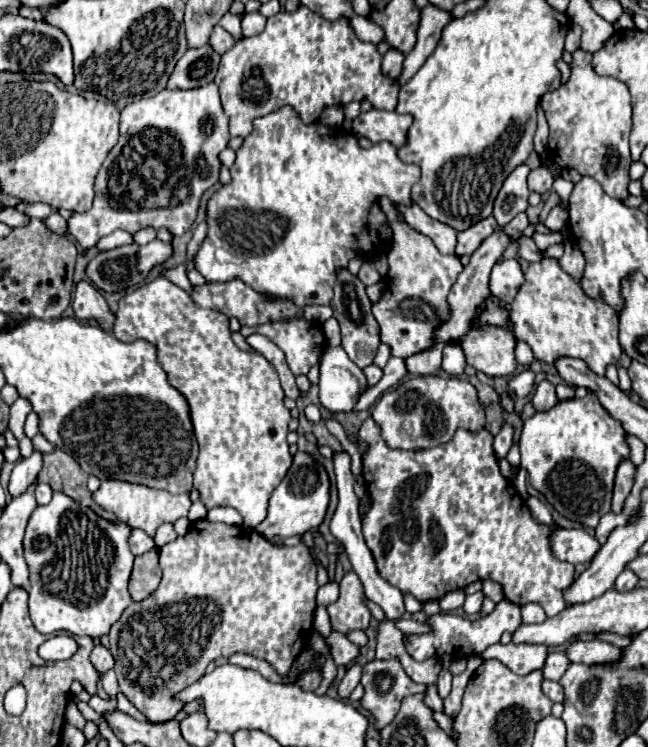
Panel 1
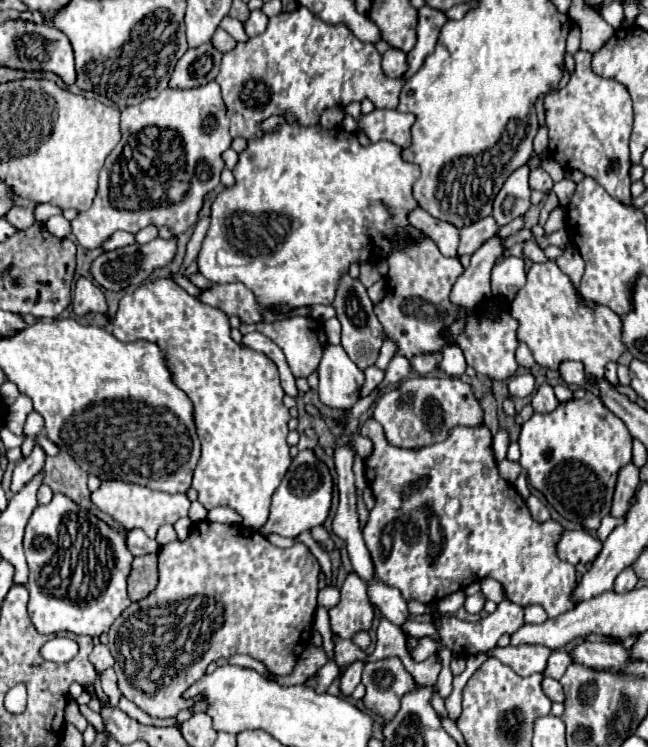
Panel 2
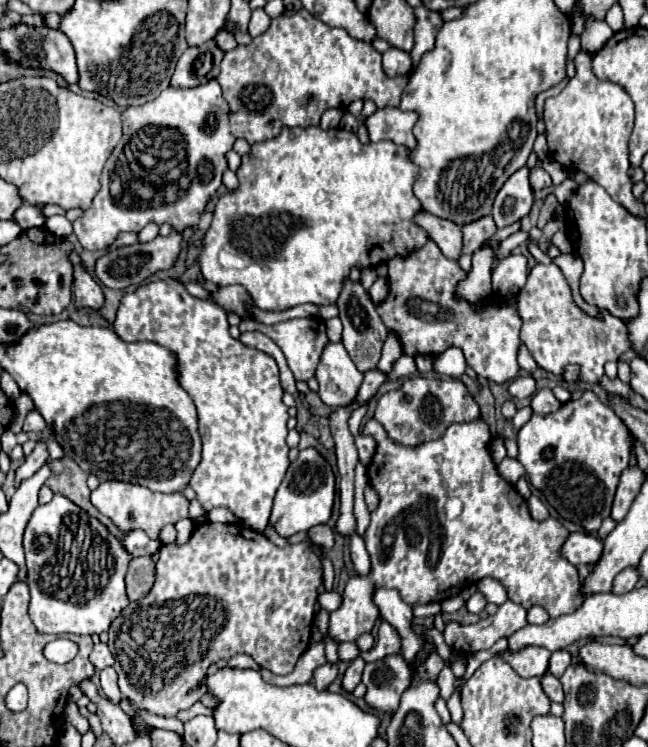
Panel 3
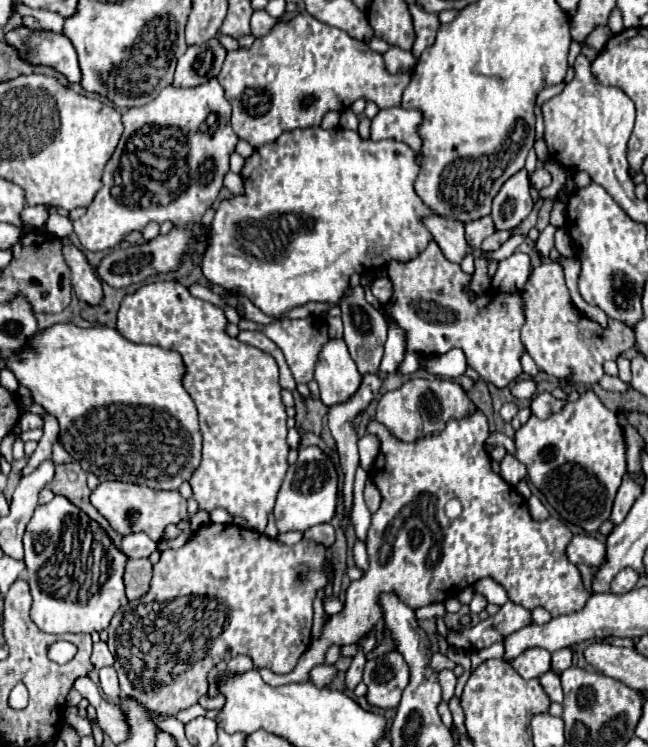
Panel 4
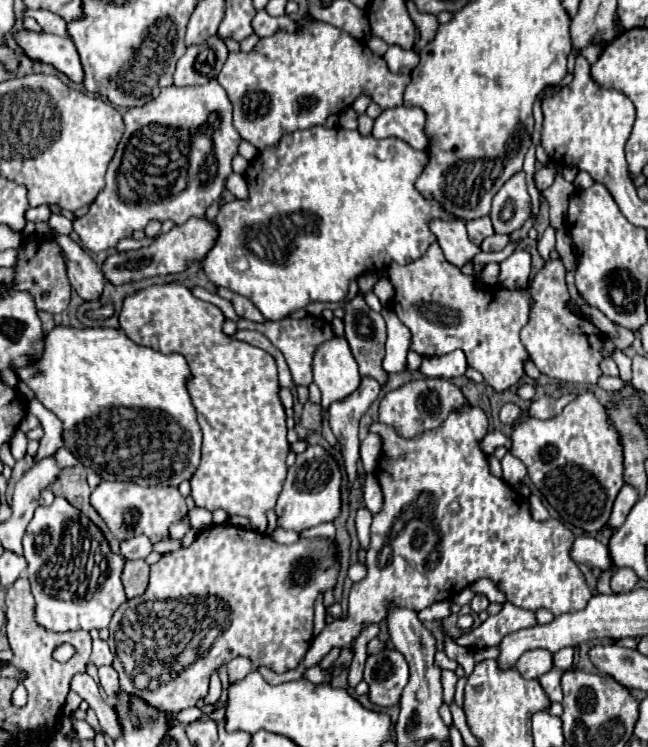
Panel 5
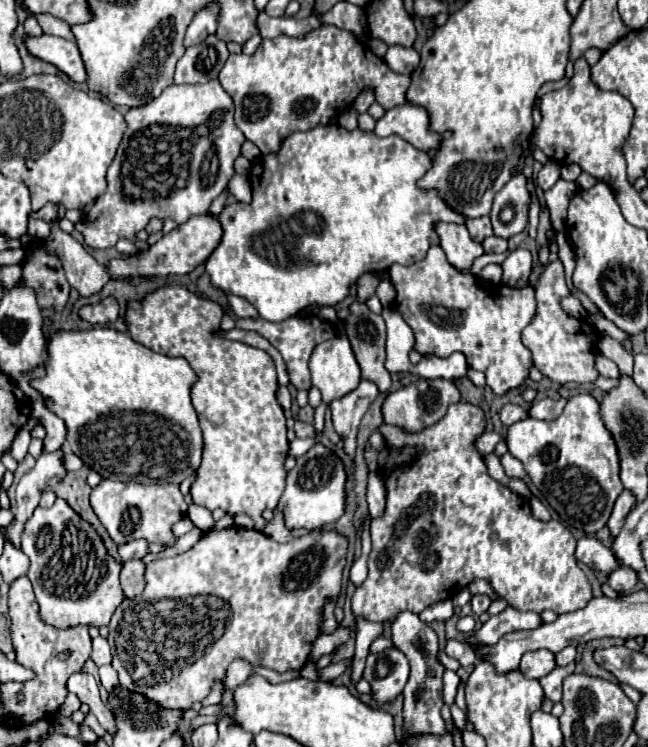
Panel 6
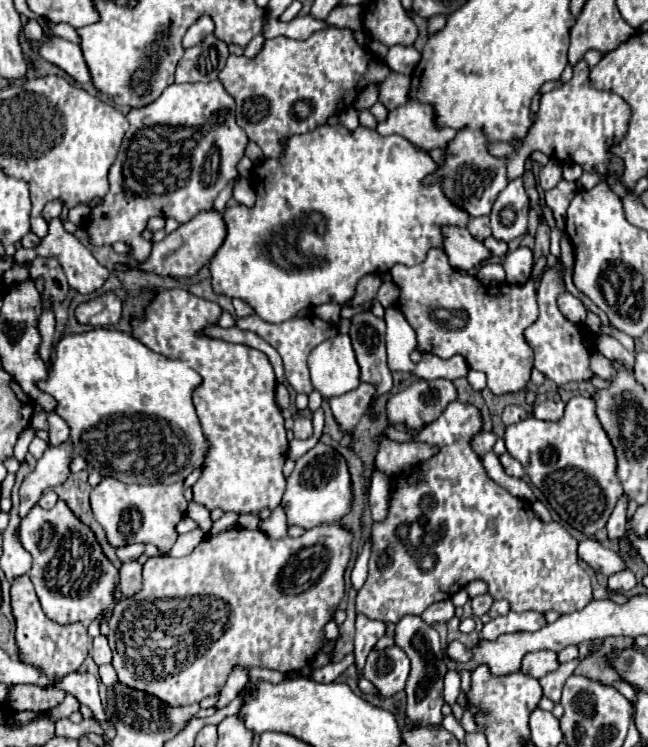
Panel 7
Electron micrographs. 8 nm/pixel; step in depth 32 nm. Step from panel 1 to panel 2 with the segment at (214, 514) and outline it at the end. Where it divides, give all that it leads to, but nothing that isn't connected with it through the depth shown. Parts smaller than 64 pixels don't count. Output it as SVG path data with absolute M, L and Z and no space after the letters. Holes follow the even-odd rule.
M214 508L208 512L208 520L210 522L224 522L224 524L240 524L240 516L236 516L236 512L232 512L230 508Z

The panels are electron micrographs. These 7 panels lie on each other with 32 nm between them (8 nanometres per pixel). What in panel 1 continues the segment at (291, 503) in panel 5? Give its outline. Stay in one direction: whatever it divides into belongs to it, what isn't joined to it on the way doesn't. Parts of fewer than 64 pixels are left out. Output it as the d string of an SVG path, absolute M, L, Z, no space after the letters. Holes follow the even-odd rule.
M298 452L294 456L288 474L280 482L280 486L272 492L268 516L260 524L260 528L256 528L256 532L260 532L264 538L272 538L272 536L286 538L314 530L322 524L328 510L328 502L330 502L330 478L326 474L326 468L318 464L308 452Z

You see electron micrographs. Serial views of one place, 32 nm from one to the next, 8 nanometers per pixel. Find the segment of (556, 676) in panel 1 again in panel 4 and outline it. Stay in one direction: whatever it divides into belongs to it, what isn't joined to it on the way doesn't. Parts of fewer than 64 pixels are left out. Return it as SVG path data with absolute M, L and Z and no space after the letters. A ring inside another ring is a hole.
M562 648L552 654L552 670L554 672L564 672L570 666L572 666L572 648Z

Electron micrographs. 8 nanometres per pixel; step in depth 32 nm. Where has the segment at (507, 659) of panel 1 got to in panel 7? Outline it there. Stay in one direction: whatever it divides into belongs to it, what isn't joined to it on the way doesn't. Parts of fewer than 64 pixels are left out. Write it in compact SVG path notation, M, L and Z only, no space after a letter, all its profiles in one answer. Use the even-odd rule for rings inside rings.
M548 650L530 652L530 654L524 656L524 660L522 660L522 672L528 674L528 676L534 676L534 678L544 676L544 674L556 670L558 666L560 666L558 654L556 654L556 652L548 652Z

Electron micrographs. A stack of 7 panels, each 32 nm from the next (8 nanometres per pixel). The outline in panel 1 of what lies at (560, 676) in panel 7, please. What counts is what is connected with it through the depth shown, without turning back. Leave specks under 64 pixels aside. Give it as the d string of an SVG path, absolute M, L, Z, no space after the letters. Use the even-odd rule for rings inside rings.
M544 680L542 682L542 690L544 694L552 700L552 702L562 702L564 700L564 690L558 682L552 682L552 680Z

